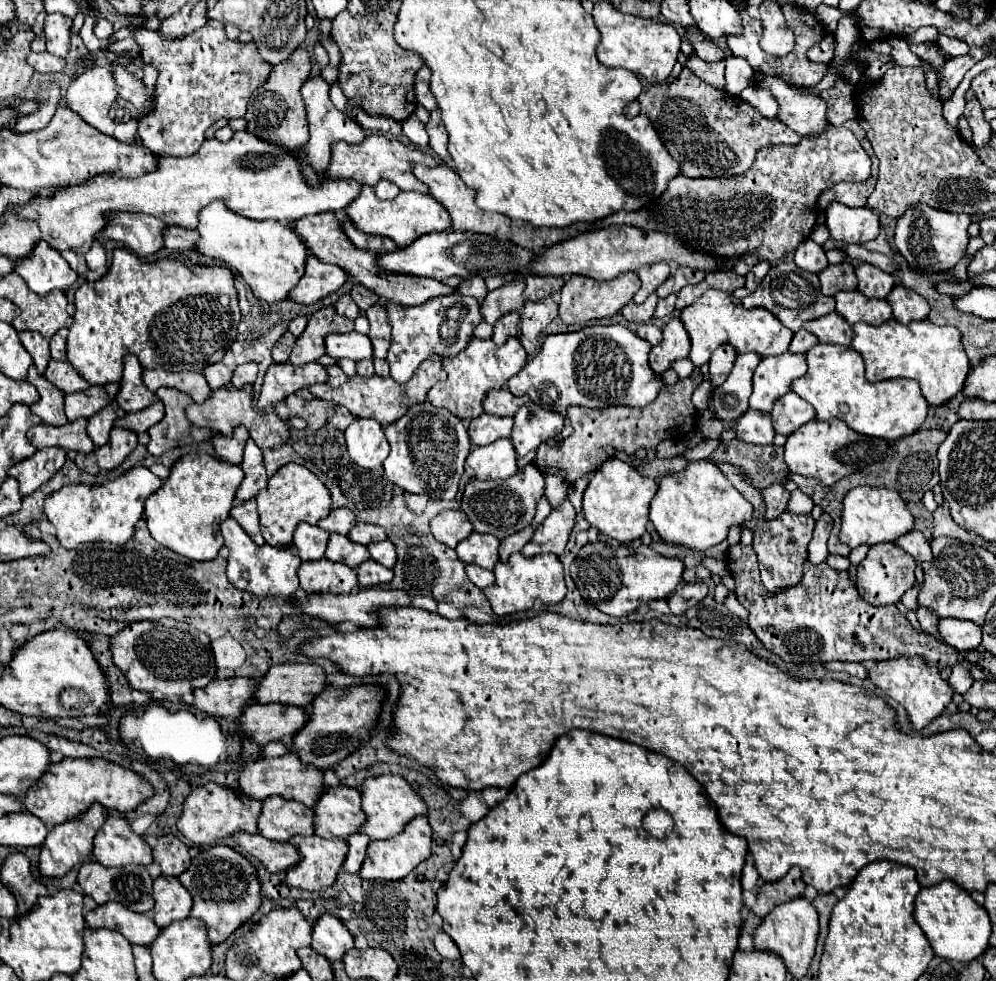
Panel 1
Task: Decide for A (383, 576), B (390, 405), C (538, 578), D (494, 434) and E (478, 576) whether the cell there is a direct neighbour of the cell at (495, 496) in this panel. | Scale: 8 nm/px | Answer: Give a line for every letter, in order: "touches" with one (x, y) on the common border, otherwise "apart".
A: apart
B: apart
C: apart
D: apart
E: apart

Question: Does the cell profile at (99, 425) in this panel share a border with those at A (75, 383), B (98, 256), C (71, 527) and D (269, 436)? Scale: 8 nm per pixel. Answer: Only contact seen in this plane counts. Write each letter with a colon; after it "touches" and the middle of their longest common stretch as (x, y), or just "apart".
A: apart
B: apart
C: apart
D: apart

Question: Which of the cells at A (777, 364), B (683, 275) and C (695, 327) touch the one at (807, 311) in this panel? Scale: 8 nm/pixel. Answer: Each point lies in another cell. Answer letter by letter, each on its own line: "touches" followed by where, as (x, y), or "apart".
A: apart
B: apart
C: touches (770, 313)

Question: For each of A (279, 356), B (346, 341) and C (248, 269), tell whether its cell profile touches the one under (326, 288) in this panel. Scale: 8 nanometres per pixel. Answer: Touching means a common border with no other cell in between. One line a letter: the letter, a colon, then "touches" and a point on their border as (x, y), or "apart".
A: apart
B: apart
C: touches (299, 279)

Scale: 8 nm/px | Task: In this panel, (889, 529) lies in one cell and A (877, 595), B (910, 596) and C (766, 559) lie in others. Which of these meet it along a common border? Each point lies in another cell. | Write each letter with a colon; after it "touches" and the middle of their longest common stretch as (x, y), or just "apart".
A: touches (882, 542)
B: apart
C: apart

